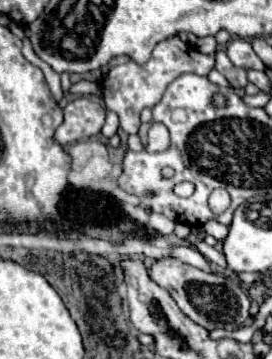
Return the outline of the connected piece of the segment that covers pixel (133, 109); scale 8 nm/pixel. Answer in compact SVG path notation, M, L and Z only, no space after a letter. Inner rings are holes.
M178 37L164 39L162 43L156 45L156 49L152 51L152 57L144 65L138 65L134 61L126 61L126 63L118 63L112 69L108 69L108 73L102 79L104 105L106 105L106 109L118 113L120 127L128 135L132 135L132 133L138 133L140 129L140 111L144 107L152 109L162 99L162 93L166 91L166 85L170 85L170 81L174 81L182 73L208 75L212 69L214 69L214 57L212 55L198 53L198 49L186 45Z

